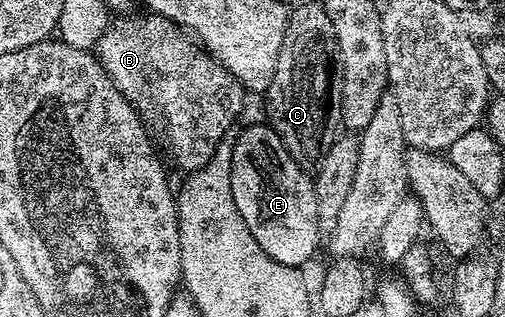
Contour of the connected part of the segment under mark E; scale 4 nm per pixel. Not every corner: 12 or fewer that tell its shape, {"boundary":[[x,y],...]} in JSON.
{"boundary":[[252,125],[232,199],[261,251],[300,269],[322,241],[312,181]]}

